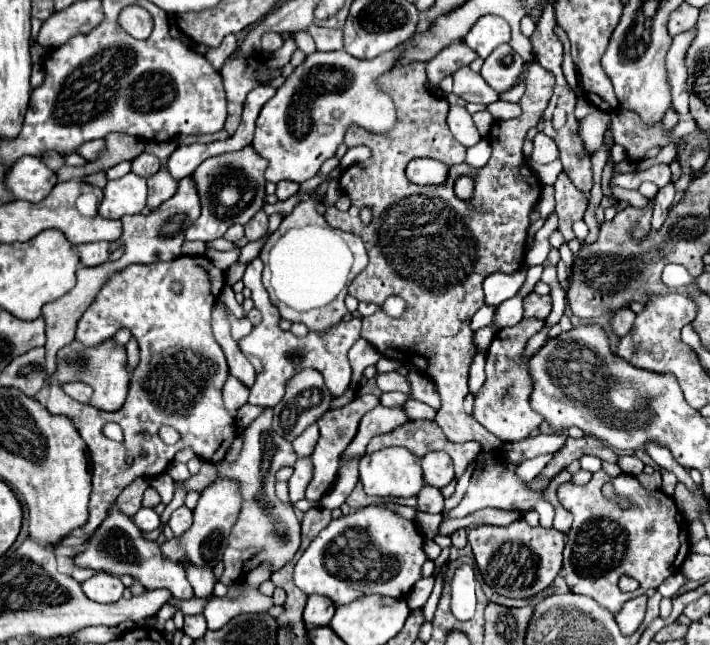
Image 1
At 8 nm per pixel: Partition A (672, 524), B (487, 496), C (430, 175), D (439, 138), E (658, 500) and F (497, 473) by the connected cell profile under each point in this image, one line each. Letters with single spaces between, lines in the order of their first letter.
A E
B F
C
D

